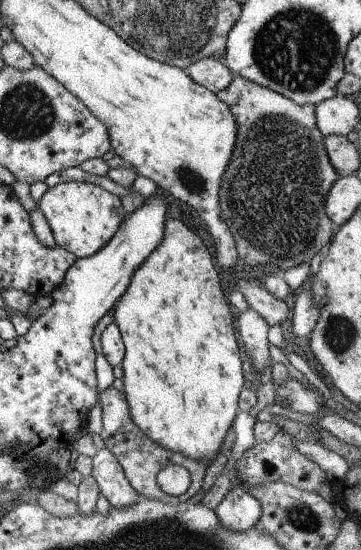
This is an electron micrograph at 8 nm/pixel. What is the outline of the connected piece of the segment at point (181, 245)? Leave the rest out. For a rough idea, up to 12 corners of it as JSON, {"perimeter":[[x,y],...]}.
{"perimeter":[[167,218],[111,312],[130,419],[214,460],[243,388],[207,242]]}

